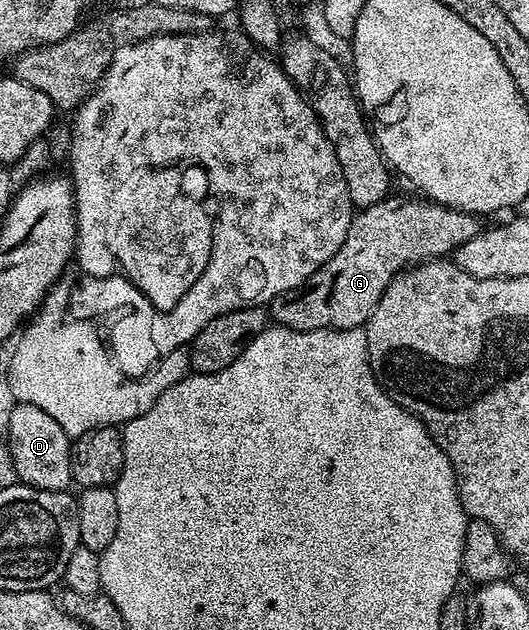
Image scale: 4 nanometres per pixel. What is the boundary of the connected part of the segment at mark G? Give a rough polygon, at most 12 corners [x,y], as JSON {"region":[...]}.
{"region":[[396,194],[269,301],[293,332],[359,328],[399,273],[456,253],[483,224]]}

